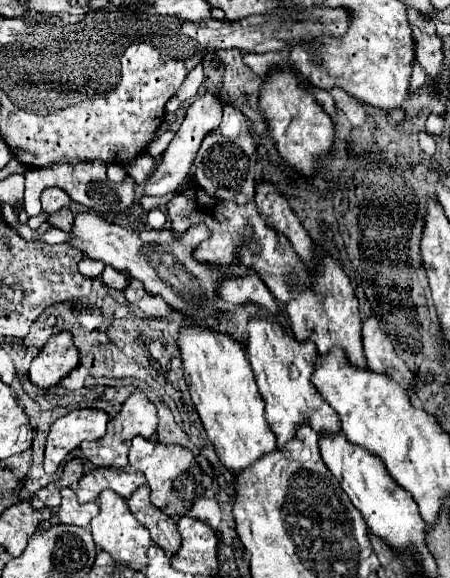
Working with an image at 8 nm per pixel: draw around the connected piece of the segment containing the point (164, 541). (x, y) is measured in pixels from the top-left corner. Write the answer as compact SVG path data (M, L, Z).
M147 485L139 487L127 503L129 503L129 509L135 515L135 519L139 519L139 523L145 525L147 531L151 533L153 543L159 545L167 555L175 555L181 545L179 531L177 531L175 523L171 521L171 517L167 517L161 509L151 505L149 487Z

